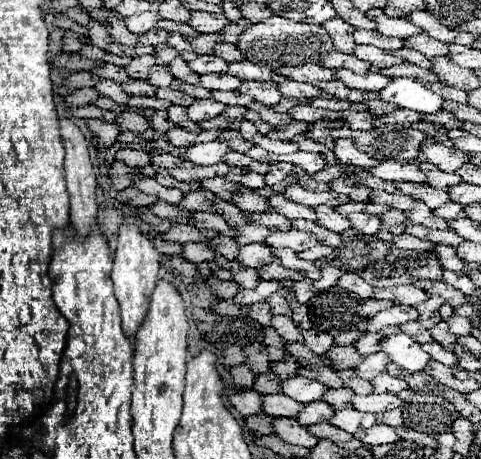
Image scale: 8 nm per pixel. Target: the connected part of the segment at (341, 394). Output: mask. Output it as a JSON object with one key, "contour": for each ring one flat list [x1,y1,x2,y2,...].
{"contour":[[338,388,338,390,328,390,328,394,324,396,324,402,328,402,328,404,332,404,336,410,342,406,342,404,350,404,352,402,352,398,354,398,356,394,352,392,352,390,348,390,348,388]]}

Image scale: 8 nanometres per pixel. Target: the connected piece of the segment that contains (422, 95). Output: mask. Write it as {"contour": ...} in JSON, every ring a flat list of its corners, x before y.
{"contour":[[394,78,394,82,390,82,380,92,380,98,394,102,400,108,410,108,422,114,440,112,444,104,444,98,440,94,432,92,430,88,412,78]]}

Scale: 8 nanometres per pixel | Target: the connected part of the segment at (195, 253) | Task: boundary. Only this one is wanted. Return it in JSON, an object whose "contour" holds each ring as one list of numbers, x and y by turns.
{"contour":[[194,242,194,244,184,244,184,252,182,252,182,258,186,258,188,262,194,262,194,264,200,264,200,262,210,262,216,258,216,252,212,252,214,248,210,244,200,244,200,242]]}

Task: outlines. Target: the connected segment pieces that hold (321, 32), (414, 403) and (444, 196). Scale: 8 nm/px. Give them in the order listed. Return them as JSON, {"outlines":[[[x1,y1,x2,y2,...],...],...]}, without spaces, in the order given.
{"outlines":[[[272,16,260,24,252,24,248,30,244,30,236,46,242,50,246,60,264,64,272,70,278,70,280,66,300,66,306,62,320,62,320,58,324,58,328,52,334,50,334,42,324,26,294,22,282,16]],[[402,390,398,396,404,400,404,426,426,432,430,436,438,436,440,432,450,430,454,420,460,416,452,402,442,396,420,394,414,390]],[[414,182,398,184,398,192,418,198,420,202,428,204,428,208,432,208,432,210,450,202,450,194,446,190,438,190,438,188,432,188,428,184,414,184]]]}

